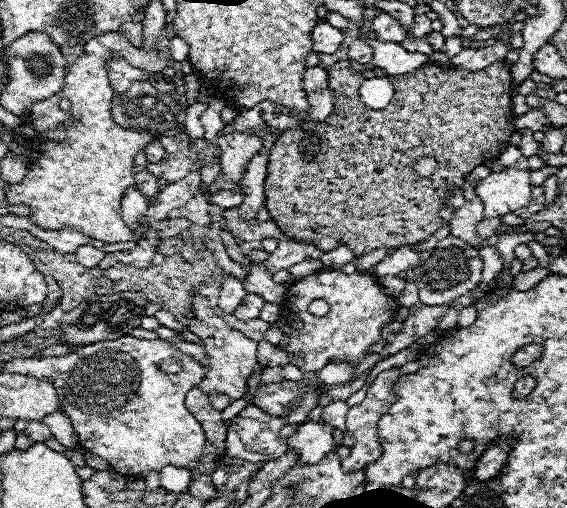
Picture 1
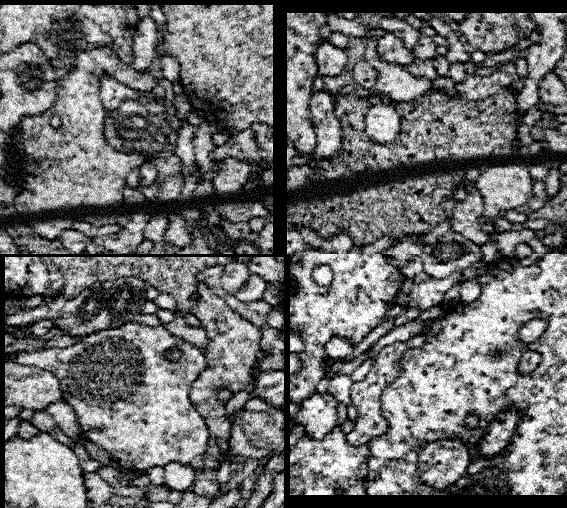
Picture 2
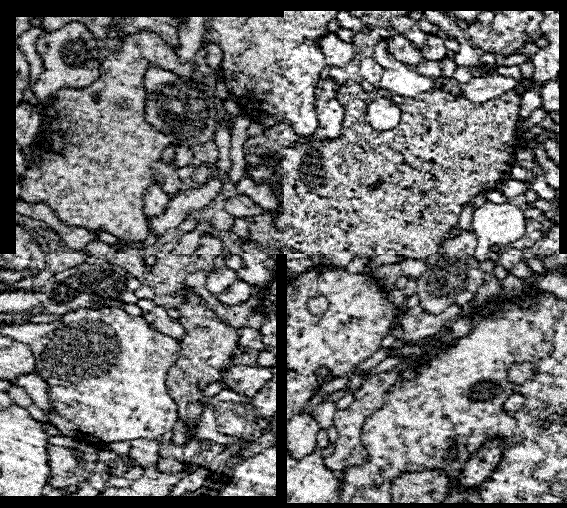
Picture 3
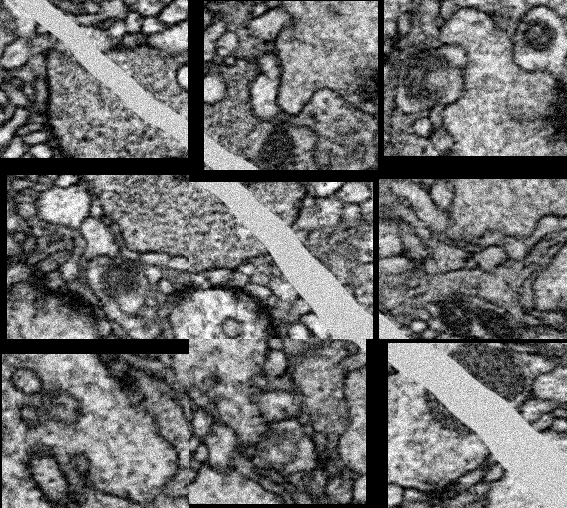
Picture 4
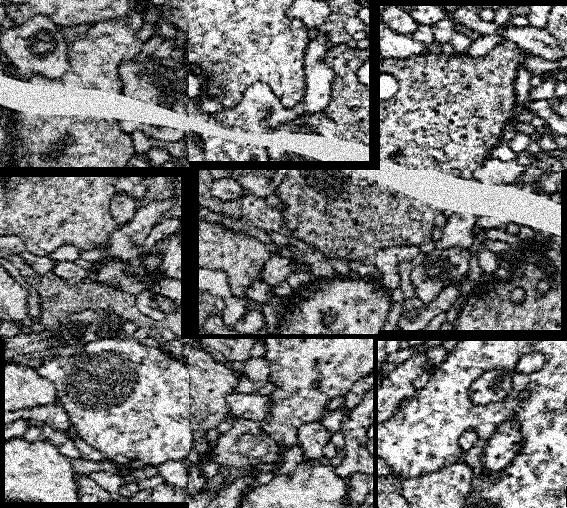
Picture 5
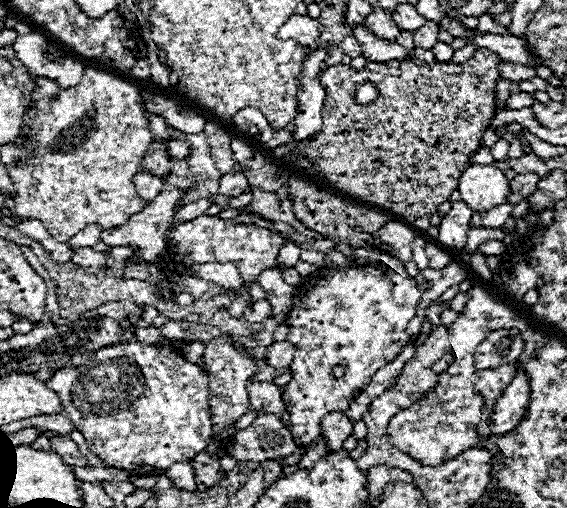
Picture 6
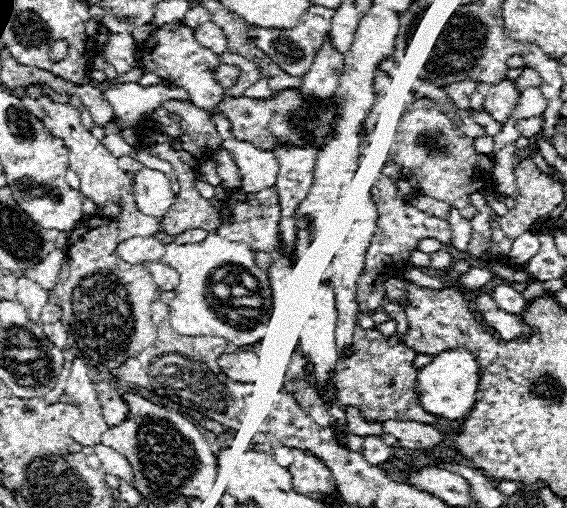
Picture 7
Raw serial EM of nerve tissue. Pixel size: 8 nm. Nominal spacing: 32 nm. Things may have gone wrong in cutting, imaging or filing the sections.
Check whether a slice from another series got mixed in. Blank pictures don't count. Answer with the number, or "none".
7

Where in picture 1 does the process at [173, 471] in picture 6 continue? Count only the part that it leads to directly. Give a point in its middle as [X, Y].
[172, 480]

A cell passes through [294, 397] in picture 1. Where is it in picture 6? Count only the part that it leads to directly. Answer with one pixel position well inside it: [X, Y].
[263, 397]

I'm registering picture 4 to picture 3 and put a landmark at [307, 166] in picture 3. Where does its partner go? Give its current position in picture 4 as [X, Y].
[284, 143]

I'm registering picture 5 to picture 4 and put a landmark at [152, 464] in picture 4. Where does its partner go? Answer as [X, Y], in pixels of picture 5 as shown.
[396, 442]

